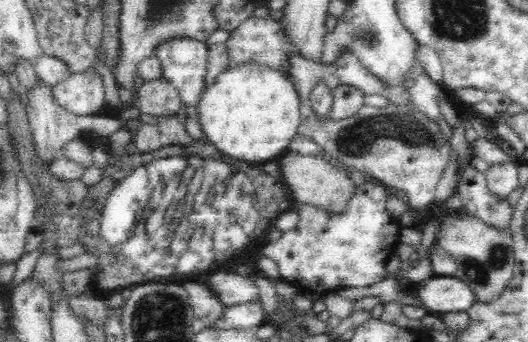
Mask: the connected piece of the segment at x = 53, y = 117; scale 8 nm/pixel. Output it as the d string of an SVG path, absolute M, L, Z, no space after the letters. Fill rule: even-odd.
M38 79L36 85L27 91L27 116L32 128L32 138L34 138L34 148L36 148L36 154L40 158L40 163L43 167L48 169L49 165L59 157L63 156L63 145L70 141L70 139L81 135L82 131L94 132L98 136L107 137L113 131L124 126L129 129L129 121L136 119L129 119L128 121L121 122L116 116L96 116L89 114L73 114L68 112L66 108L63 108L56 102L54 94L52 94L50 85L45 85L44 81Z

